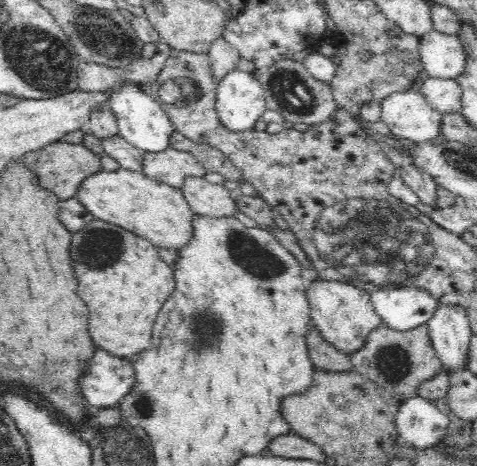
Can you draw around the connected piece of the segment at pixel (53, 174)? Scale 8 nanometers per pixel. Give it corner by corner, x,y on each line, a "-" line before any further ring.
60,140
60,142
52,142
48,146
44,146
38,154
38,162
34,166
38,178
40,178
40,184
48,190
52,190
60,202
62,200
70,200
76,196
78,192
78,186
92,174
96,172
102,172
102,164
100,164
102,156
98,156
98,152
92,152
90,148
86,148
82,142
76,140

